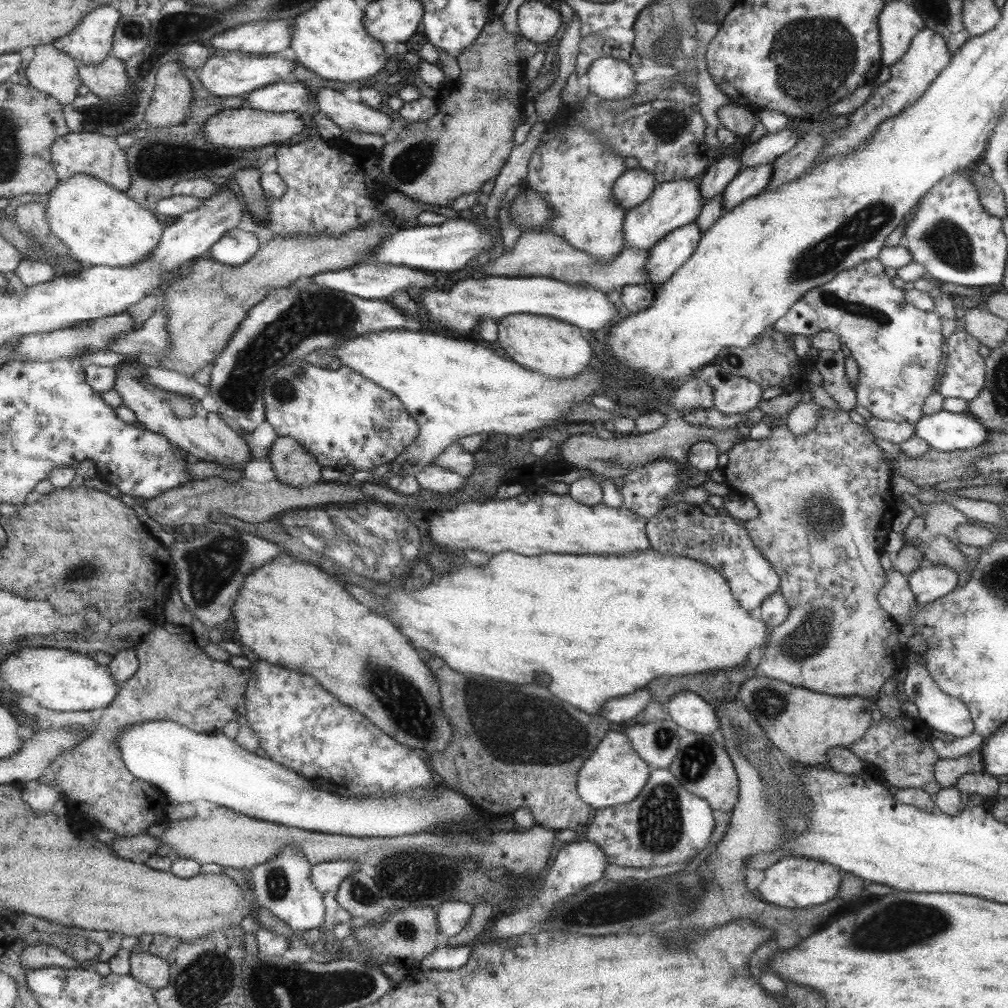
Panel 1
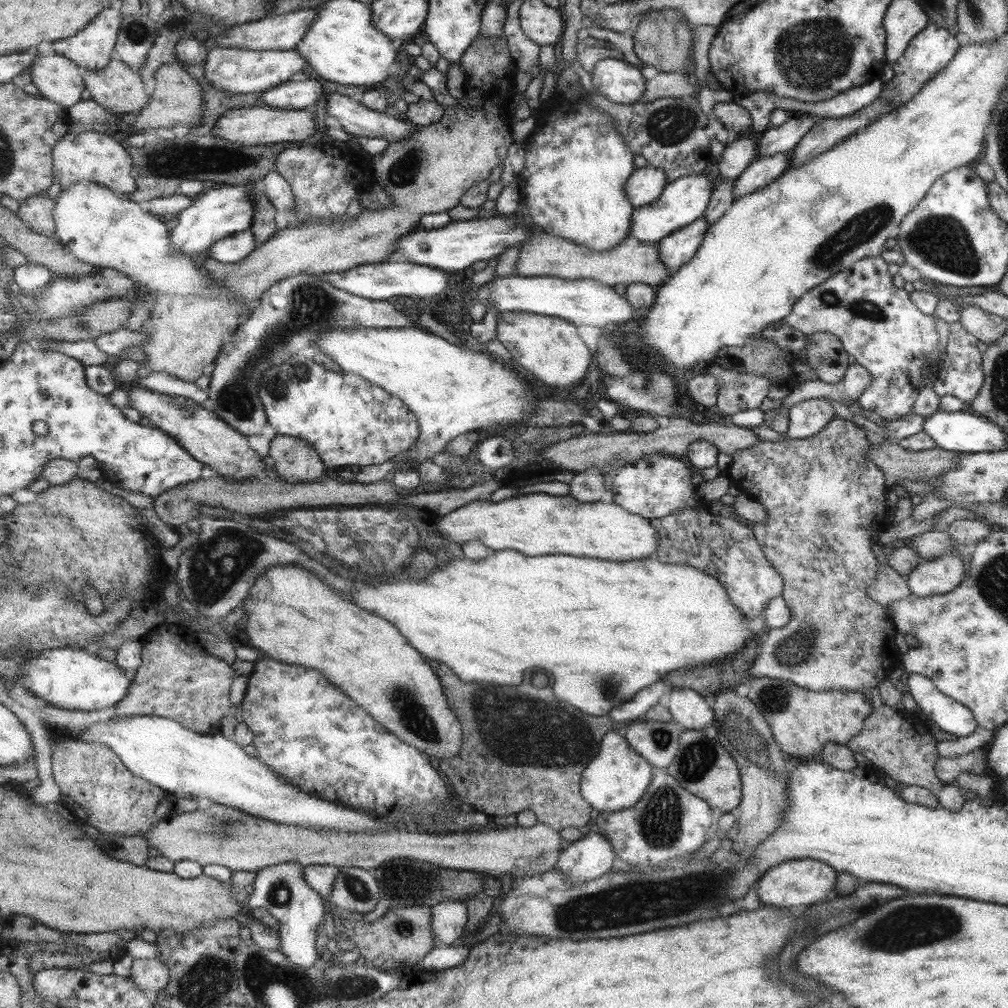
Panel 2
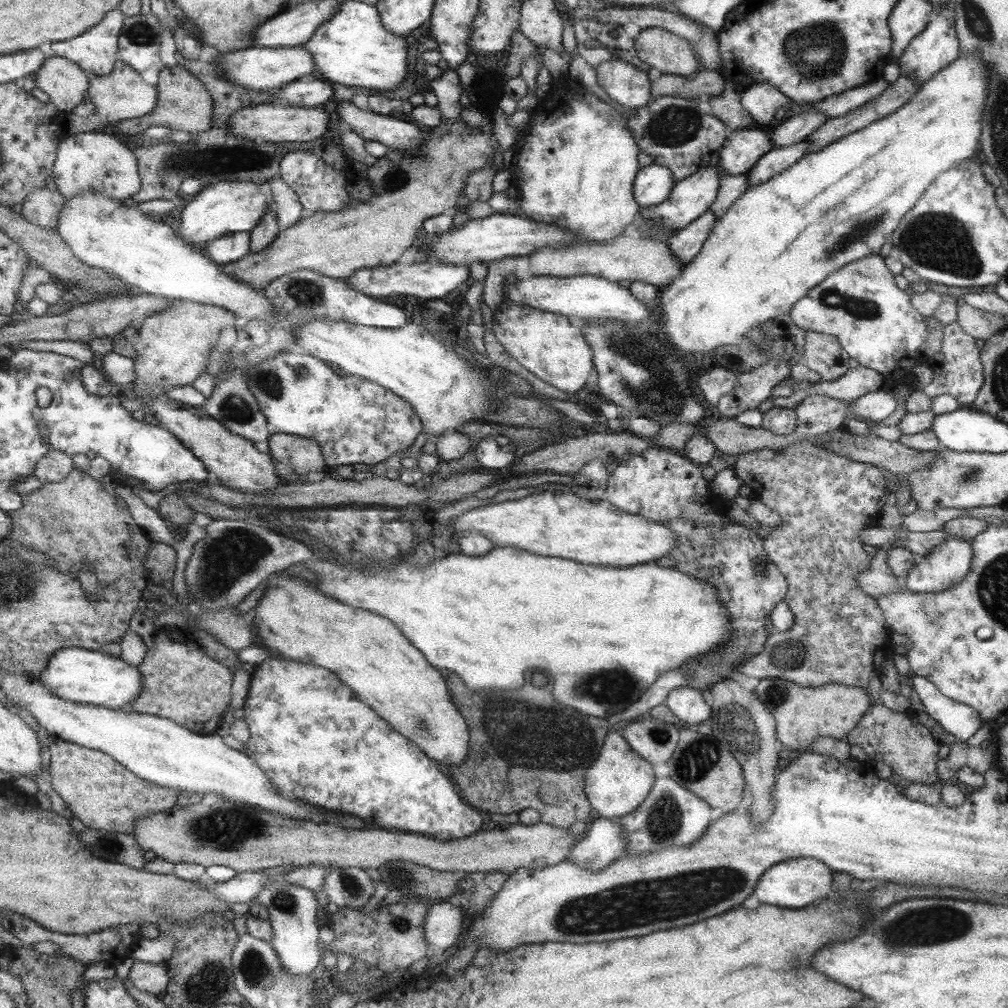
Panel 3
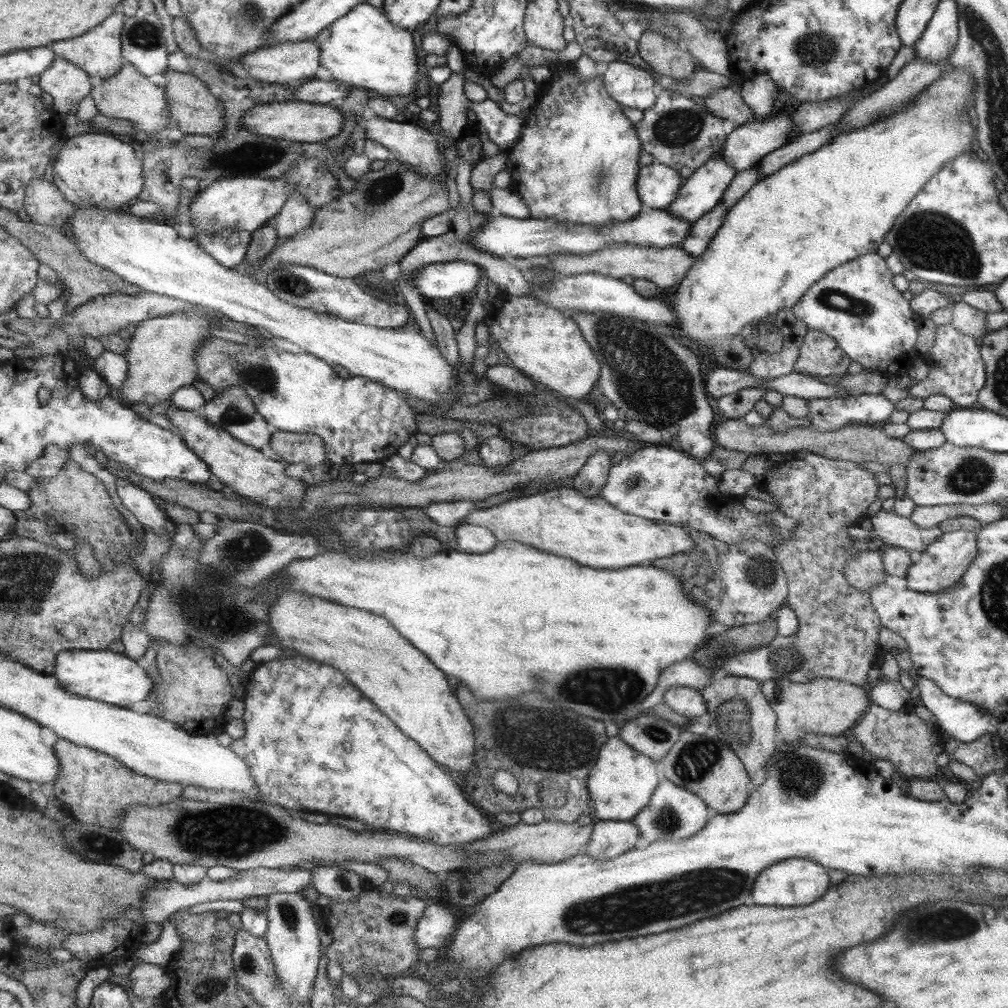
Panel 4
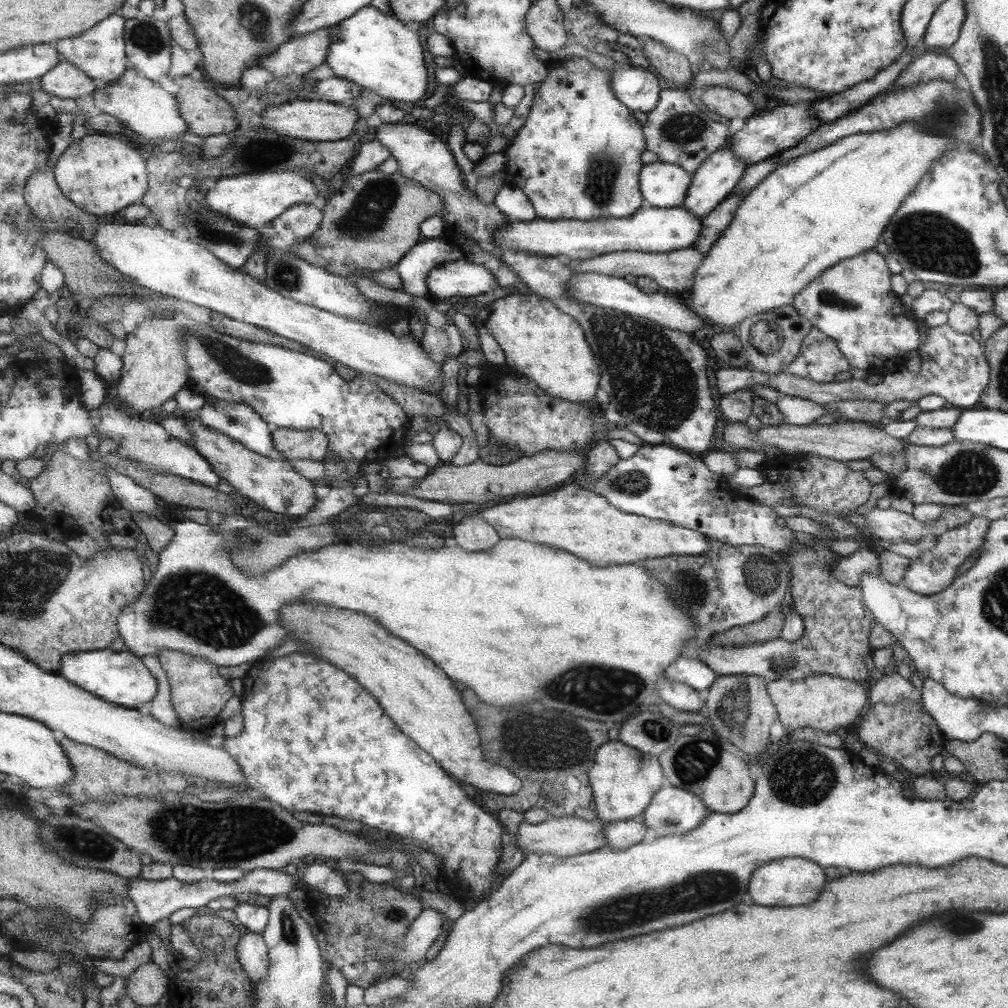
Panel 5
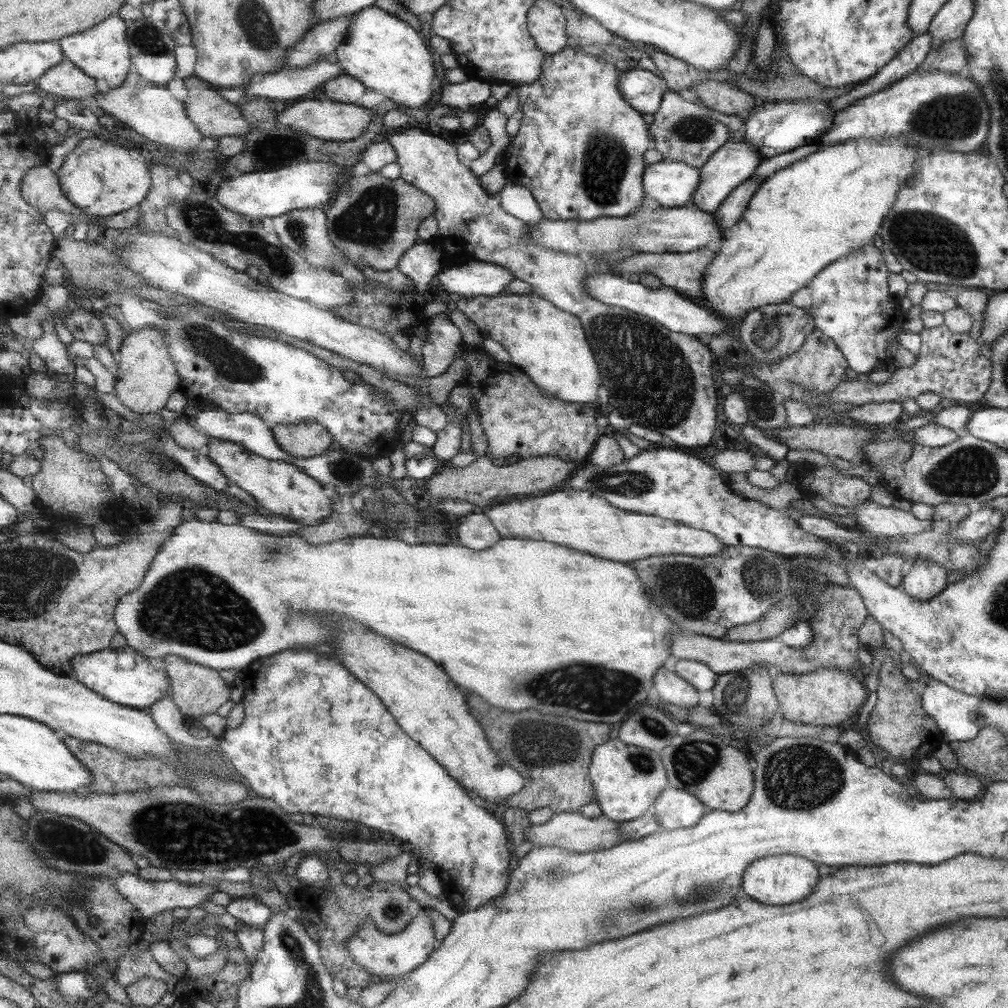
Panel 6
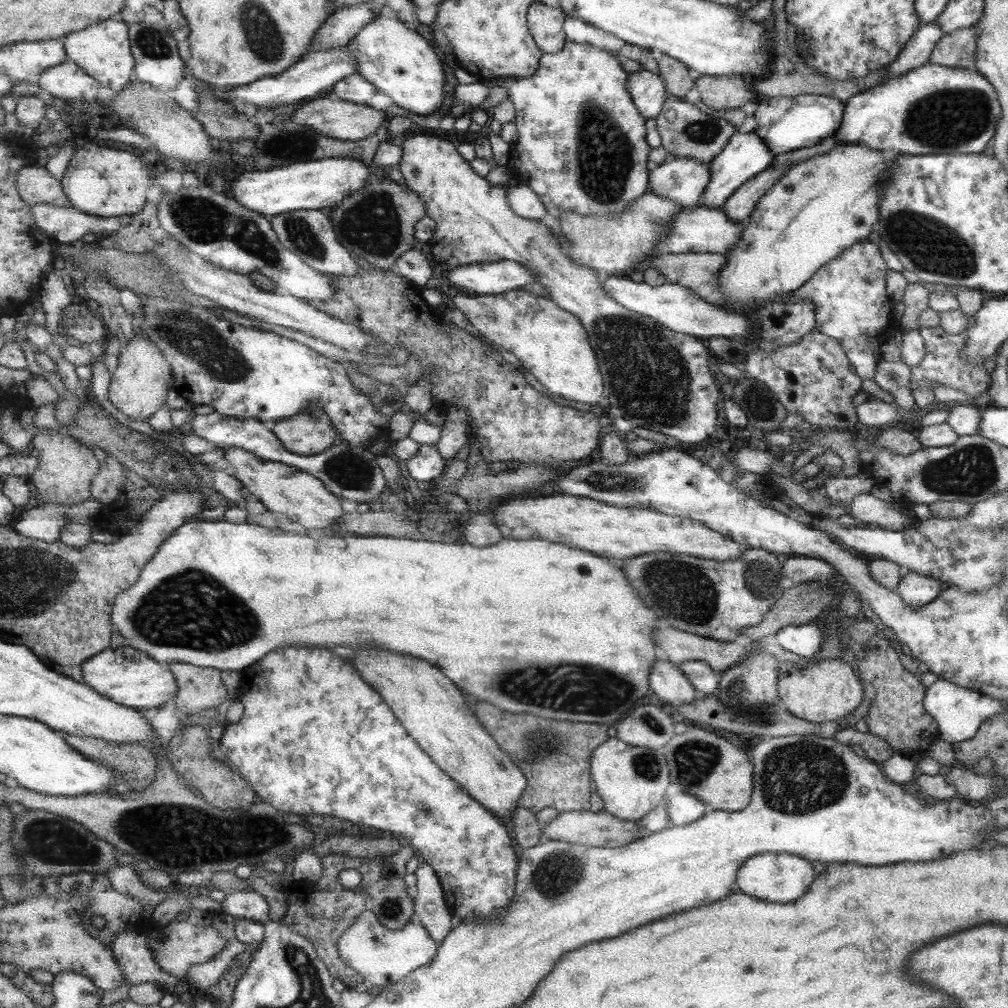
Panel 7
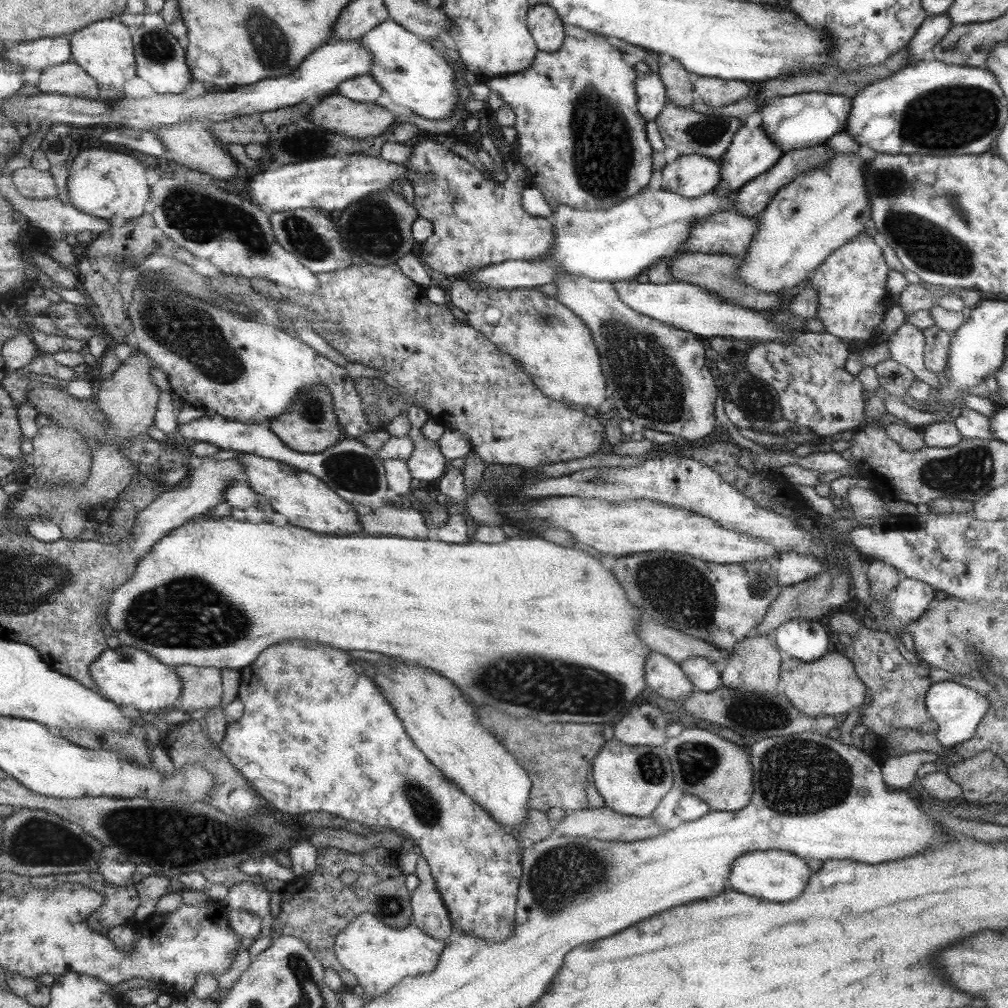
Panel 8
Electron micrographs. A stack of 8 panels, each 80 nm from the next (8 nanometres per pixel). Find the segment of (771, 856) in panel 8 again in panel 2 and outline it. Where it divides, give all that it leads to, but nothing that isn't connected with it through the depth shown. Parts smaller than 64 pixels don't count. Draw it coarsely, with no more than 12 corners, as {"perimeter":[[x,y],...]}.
{"perimeter":[[810,858],[759,876],[762,906],[786,909],[833,898],[837,871]]}

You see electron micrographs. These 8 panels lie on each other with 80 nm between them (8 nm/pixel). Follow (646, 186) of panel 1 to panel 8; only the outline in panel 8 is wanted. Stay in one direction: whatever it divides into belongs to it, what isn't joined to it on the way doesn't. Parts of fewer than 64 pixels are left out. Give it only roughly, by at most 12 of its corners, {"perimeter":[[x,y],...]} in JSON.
{"perimeter":[[679,155],[661,170],[662,189],[683,198],[711,193],[720,163]]}

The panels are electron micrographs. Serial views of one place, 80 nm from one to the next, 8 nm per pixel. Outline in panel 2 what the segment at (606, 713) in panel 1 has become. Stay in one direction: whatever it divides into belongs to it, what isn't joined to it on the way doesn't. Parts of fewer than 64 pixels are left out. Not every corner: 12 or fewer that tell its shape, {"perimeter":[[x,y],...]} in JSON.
{"perimeter":[[647,686],[629,702],[609,710],[607,719],[616,723],[633,721],[657,704],[673,687]]}

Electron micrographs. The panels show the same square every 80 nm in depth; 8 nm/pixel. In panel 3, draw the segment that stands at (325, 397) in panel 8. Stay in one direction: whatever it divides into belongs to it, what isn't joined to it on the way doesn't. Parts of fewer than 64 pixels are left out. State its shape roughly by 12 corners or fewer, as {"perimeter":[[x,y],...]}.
{"perimeter":[[273,432],[275,461],[311,472],[328,470],[315,438]]}

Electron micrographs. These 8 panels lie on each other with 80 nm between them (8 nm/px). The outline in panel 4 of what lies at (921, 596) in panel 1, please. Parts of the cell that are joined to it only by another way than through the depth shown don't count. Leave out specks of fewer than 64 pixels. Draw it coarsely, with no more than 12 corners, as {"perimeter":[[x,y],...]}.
{"perimeter":[[942,533],[909,565],[906,588],[953,587],[976,557],[976,533]]}

